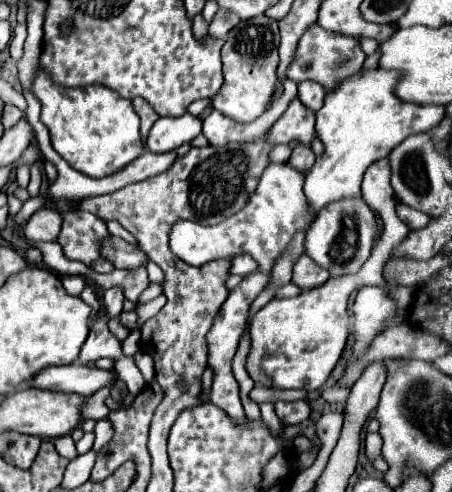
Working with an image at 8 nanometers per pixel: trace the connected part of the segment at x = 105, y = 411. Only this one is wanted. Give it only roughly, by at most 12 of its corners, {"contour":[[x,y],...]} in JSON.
{"contour":[[109,384],[88,398],[82,407],[83,419],[98,421],[109,415],[104,401]]}

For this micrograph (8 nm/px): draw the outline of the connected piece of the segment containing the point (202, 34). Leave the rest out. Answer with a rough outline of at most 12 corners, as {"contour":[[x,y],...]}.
{"contour":[[201,13],[193,19],[193,34],[198,41],[208,35],[208,24]]}

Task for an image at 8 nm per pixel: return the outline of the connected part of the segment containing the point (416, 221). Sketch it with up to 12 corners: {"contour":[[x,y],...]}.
{"contour":[[396,204],[396,214],[412,230],[424,228],[430,216]]}

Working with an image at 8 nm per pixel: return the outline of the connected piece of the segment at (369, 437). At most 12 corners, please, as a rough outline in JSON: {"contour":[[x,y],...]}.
{"contour":[[368,432],[365,453],[374,460],[382,448],[380,434]]}

